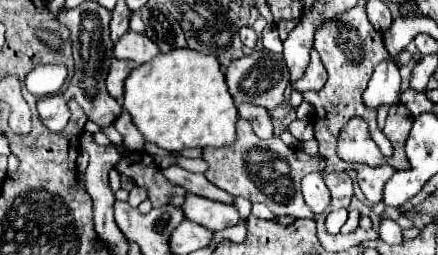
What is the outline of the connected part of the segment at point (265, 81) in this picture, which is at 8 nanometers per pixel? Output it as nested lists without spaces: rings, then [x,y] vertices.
[[[260,48],[260,50],[254,50],[252,54],[248,54],[248,56],[234,60],[226,68],[226,82],[228,82],[230,94],[236,100],[236,104],[252,102],[252,104],[264,106],[266,110],[272,110],[274,106],[284,102],[284,90],[290,84],[290,76],[288,76],[282,54],[274,54],[270,50]]]

